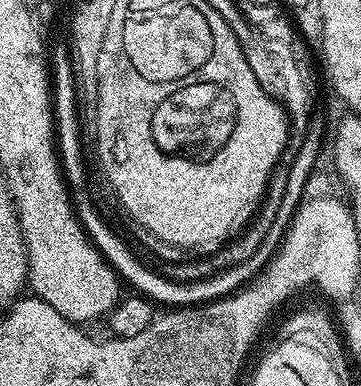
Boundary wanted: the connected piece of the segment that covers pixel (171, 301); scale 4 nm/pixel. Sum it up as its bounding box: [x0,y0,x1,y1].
[53,55,326,309]

